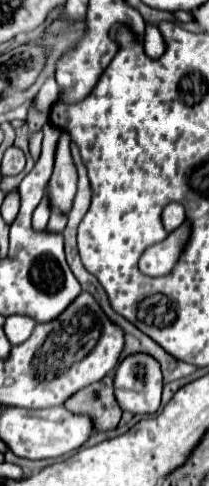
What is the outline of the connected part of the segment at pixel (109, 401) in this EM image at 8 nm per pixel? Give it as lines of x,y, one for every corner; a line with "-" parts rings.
113,373
99,383
85,387
85,391
75,393
71,399
67,399
65,407
75,413
87,413
93,419
95,431
115,429
123,411
113,395

